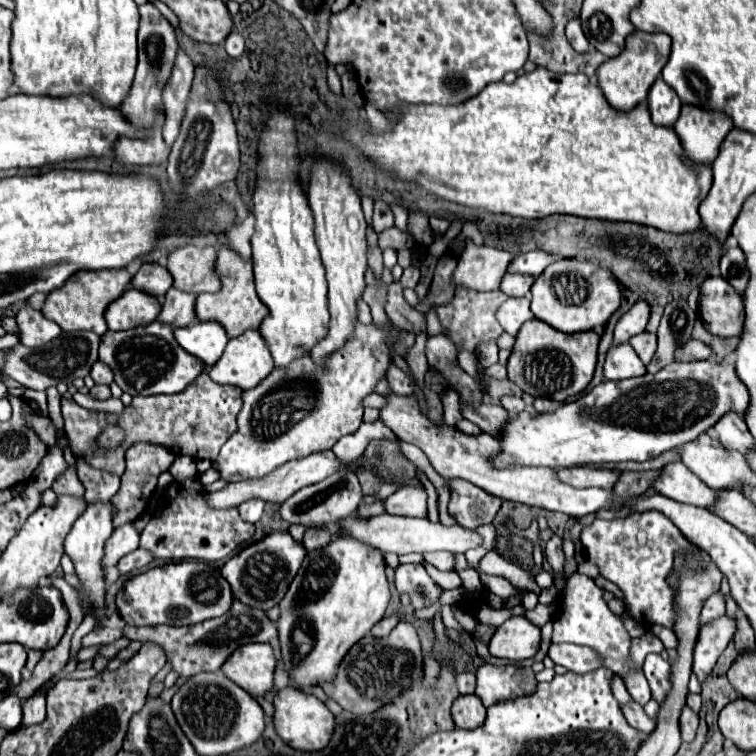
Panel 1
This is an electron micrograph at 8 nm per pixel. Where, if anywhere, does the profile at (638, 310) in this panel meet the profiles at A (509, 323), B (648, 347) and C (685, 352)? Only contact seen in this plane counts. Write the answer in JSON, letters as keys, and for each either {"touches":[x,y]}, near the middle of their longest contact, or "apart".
{"A":"apart","B":{"touches":[635,335]},"C":"apart"}

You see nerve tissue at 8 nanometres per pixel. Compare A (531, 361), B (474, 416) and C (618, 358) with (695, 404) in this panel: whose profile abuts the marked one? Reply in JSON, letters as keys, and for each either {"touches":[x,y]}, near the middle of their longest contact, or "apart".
{"A":{"touches":[574,397]},"B":{"touches":[504,428]},"C":{"touches":[625,378]}}

